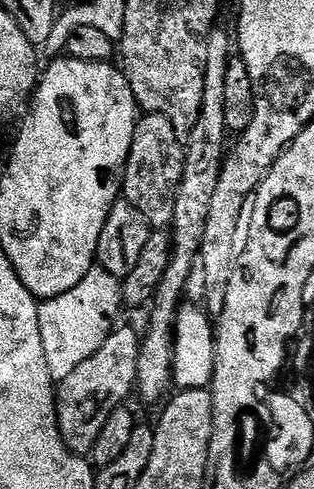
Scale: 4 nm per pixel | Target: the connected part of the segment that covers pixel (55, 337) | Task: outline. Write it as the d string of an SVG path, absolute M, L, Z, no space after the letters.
M94 265L77 284L77 288L69 288L56 298L44 298L39 302L39 327L41 328L41 348L45 348L45 364L49 364L51 377L62 380L77 368L77 364L85 364L89 356L105 344L105 340L113 332L111 314L121 310L123 306L123 288L120 279L113 277L101 265Z

